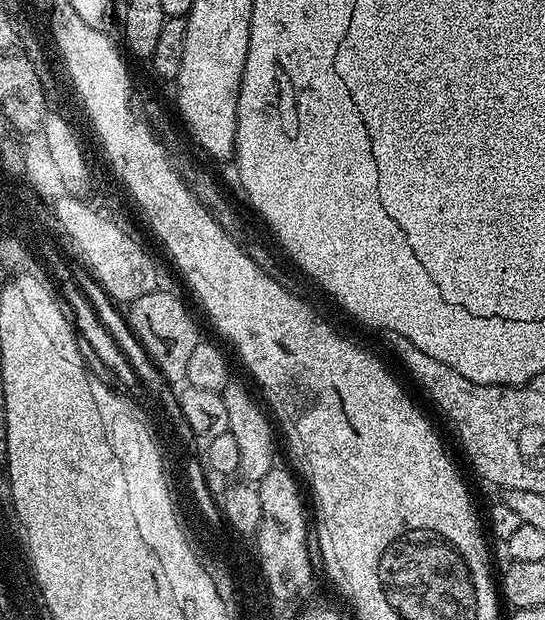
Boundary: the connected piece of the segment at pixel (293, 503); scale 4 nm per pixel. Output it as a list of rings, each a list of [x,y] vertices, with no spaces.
[[[273,465],[258,480],[258,490],[262,497],[262,521],[256,530],[254,546],[258,560],[265,566],[259,574],[266,581],[266,589],[274,590],[279,596],[291,596],[293,592],[297,592],[305,584],[305,580],[308,580],[308,573],[314,569],[308,556],[310,519],[307,514],[304,516],[306,499],[304,495],[300,496],[302,487],[297,476],[285,467]]]

